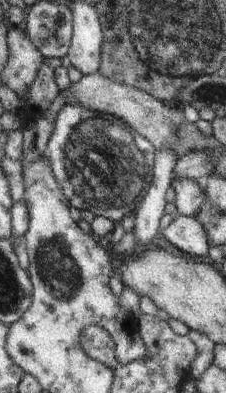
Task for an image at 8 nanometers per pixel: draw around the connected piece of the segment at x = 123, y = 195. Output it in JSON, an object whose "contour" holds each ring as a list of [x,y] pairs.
{"contour":[[[66,104],[61,107],[53,122],[53,135],[46,145],[47,159],[64,197],[70,206],[80,209],[88,217],[104,216],[115,224],[124,217],[134,215],[151,184],[155,147],[130,125],[124,124],[111,113],[94,112],[79,105]]]}

